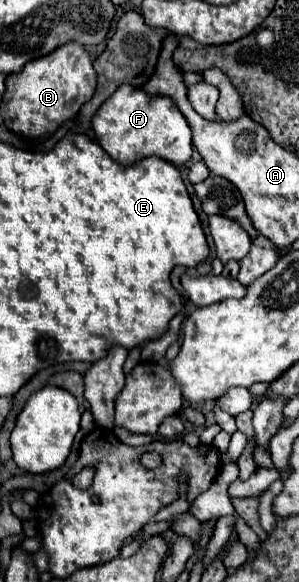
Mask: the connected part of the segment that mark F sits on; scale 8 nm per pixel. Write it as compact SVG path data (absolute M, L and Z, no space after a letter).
M120 85L92 117L92 131L98 145L122 165L134 165L146 157L160 157L182 165L192 155L192 131L172 99L148 95L138 87Z

